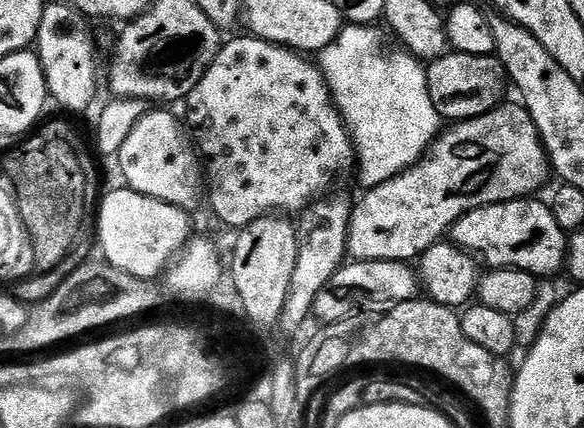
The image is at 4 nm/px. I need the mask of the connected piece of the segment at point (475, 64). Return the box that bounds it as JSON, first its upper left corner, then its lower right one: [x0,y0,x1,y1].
[426,52,508,122]

